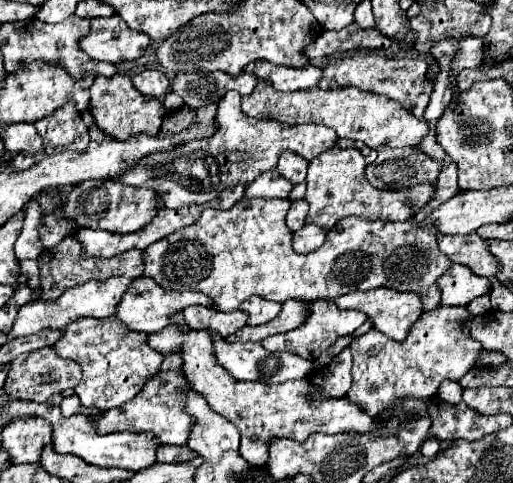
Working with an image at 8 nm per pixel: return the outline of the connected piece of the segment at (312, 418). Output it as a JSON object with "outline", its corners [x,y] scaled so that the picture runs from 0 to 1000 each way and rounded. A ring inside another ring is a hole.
{"outline":[[[322,677],[310,689],[287,694],[287,710],[294,723],[310,727],[314,735],[353,731],[357,756],[353,768],[372,785],[376,805],[388,810],[407,843],[446,867],[470,896],[470,942],[493,967],[517,967],[520,946],[517,930],[524,909],[532,905],[559,905],[575,913],[595,913],[610,896],[669,896],[669,892],[700,892],[708,901],[723,901],[739,892],[735,863],[719,863],[704,851],[692,834],[680,834],[676,822],[669,826],[634,826],[614,797],[598,785],[583,789],[556,789],[556,793],[509,793],[509,789],[462,789],[435,764],[415,727],[415,702],[404,685],[365,685],[357,689],[353,677]],[[602,814],[614,814],[614,826],[602,826]]]}

